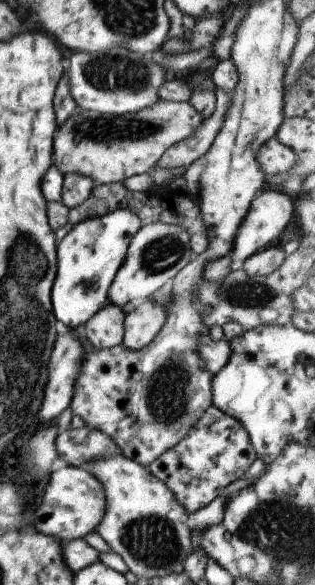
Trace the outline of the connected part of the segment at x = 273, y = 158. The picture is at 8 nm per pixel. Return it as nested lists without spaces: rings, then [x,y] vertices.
[[[275,136],[257,150],[257,162],[261,170],[271,177],[278,174],[290,174],[297,160],[297,148],[281,144]]]

